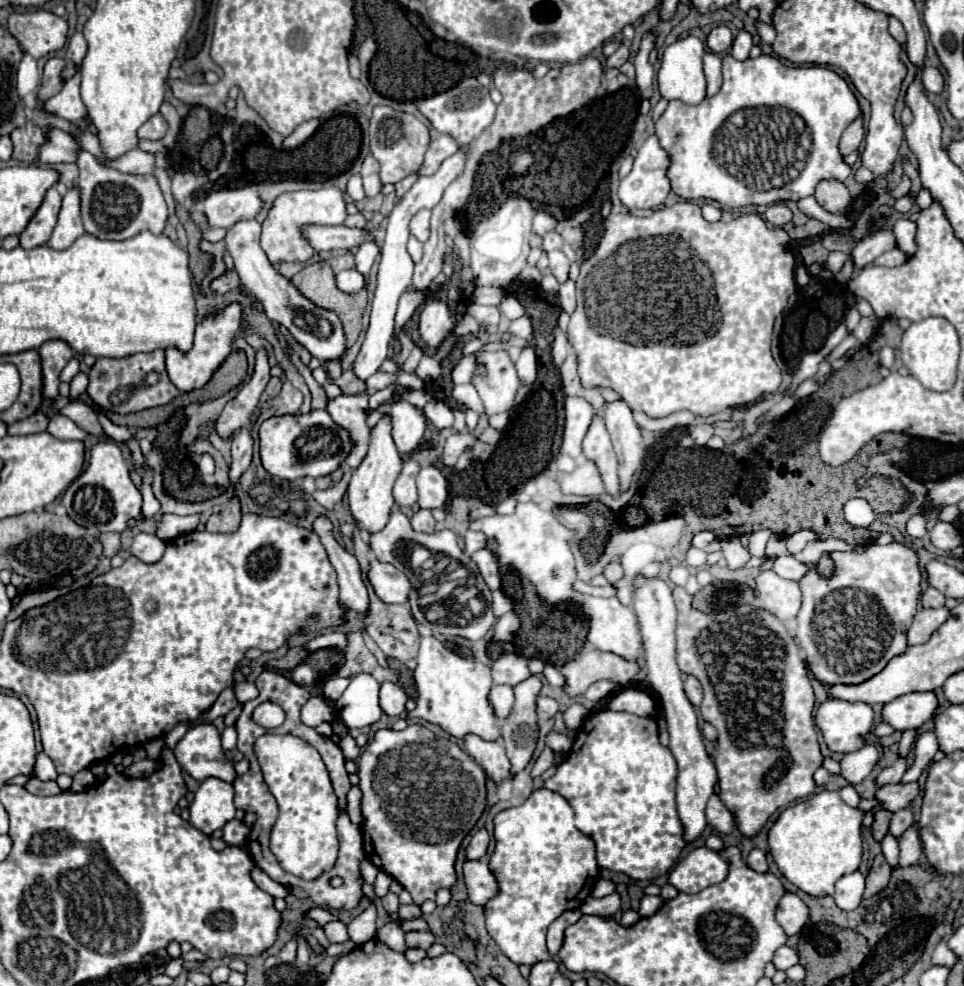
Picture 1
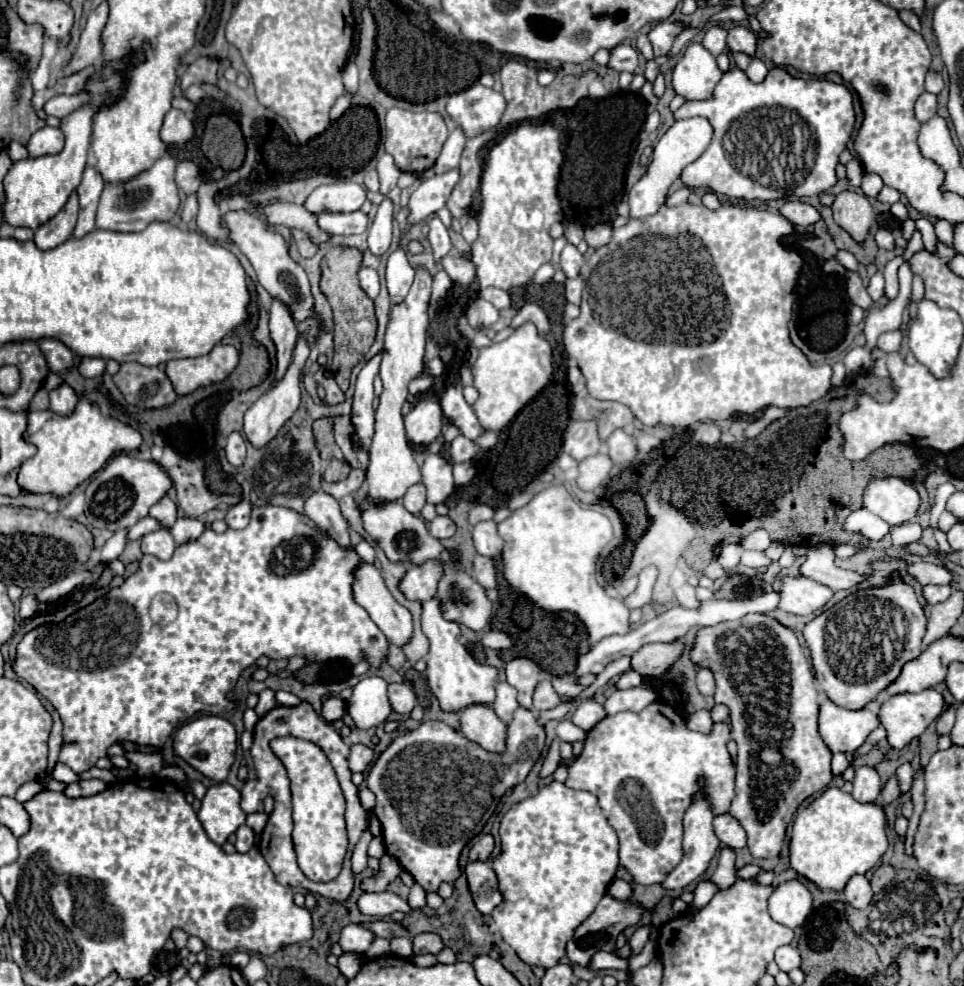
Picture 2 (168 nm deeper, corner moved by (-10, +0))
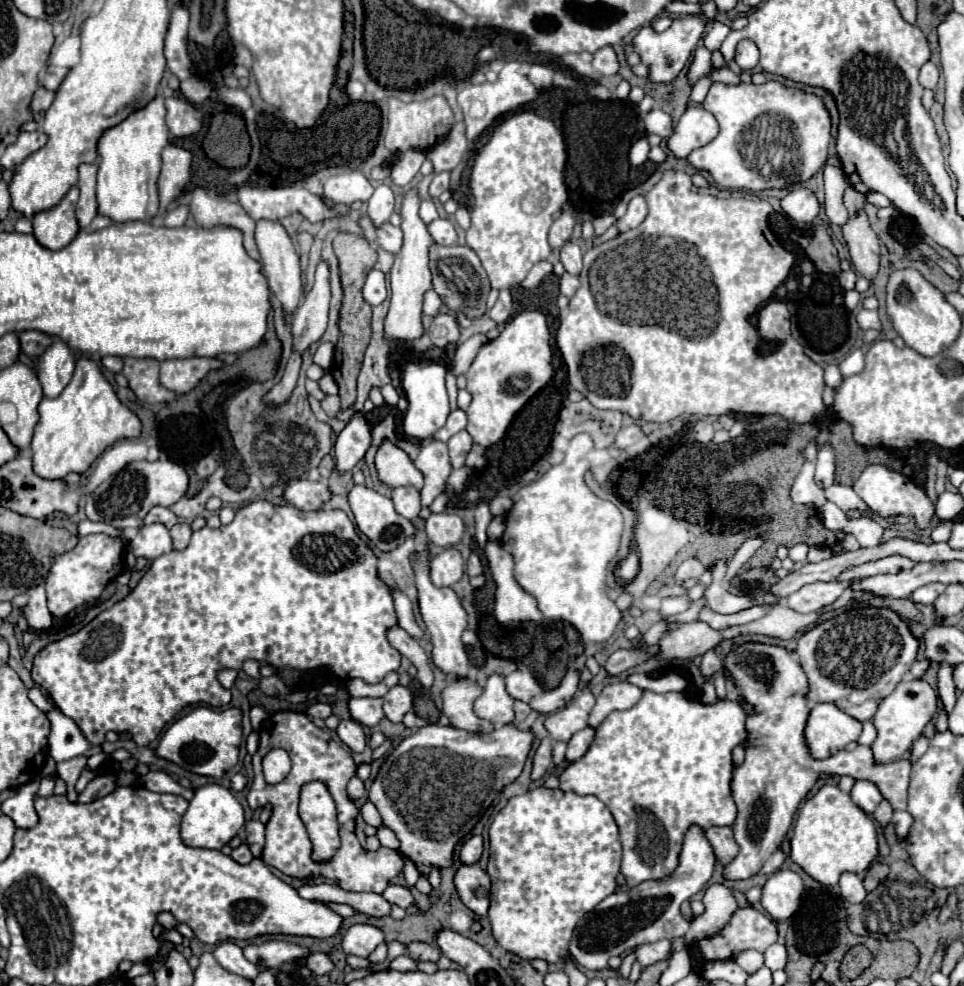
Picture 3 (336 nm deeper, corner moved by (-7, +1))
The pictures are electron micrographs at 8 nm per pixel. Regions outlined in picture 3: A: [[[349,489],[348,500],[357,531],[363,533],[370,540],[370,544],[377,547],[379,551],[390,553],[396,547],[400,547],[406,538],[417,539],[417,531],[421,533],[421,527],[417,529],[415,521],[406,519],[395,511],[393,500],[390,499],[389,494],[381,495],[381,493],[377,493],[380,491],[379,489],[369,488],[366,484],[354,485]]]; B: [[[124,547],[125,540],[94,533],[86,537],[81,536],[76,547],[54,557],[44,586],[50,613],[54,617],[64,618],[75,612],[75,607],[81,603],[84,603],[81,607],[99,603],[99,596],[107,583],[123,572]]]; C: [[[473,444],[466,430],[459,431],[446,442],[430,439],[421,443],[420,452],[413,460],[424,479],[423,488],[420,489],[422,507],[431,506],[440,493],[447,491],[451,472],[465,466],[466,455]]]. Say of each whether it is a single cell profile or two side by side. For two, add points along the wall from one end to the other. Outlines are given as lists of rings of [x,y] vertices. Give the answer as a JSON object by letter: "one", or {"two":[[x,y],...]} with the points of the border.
{"A":"one","B":"one","C":{"two":[[446,442],[449,462],[453,470]]}}

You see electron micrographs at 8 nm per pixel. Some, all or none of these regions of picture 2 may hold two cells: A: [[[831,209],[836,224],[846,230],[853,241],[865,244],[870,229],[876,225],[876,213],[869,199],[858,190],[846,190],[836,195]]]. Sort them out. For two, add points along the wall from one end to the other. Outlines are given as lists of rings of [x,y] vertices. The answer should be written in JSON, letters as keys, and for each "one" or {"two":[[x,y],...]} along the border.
{"A":"one"}

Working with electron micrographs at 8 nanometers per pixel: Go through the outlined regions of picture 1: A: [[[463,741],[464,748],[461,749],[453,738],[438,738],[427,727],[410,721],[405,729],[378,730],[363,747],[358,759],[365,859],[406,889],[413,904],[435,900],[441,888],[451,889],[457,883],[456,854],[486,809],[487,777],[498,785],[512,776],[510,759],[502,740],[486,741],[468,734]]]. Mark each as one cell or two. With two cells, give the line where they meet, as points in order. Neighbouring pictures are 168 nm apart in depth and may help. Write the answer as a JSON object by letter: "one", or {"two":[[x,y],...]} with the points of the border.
{"A":{"two":[[464,748],[476,762],[488,776]]}}

